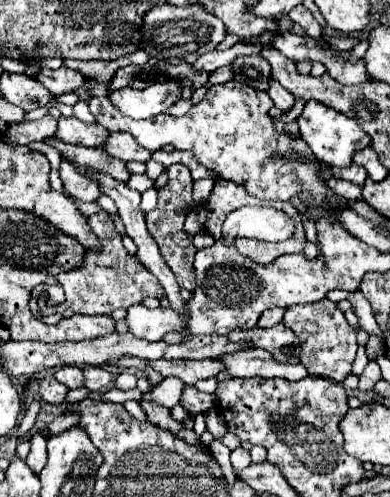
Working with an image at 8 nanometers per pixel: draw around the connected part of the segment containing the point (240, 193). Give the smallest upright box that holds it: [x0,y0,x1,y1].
[204,179,256,239]

